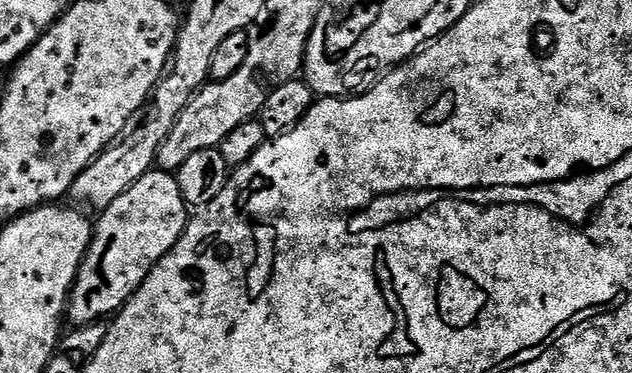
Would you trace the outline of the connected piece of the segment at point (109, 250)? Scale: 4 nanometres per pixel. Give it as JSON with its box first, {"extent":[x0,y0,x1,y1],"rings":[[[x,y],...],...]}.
{"extent":[68,170,188,326],"rings":[[[151,170],[131,188],[124,190],[124,194],[116,198],[116,202],[101,209],[99,216],[102,217],[99,218],[98,224],[96,220],[93,225],[86,257],[82,260],[78,276],[74,279],[74,286],[70,289],[68,320],[74,326],[105,321],[126,305],[130,295],[140,287],[144,278],[148,278],[156,262],[160,262],[160,258],[168,255],[184,234],[188,219],[188,205],[178,185],[177,175],[161,170]]]}

